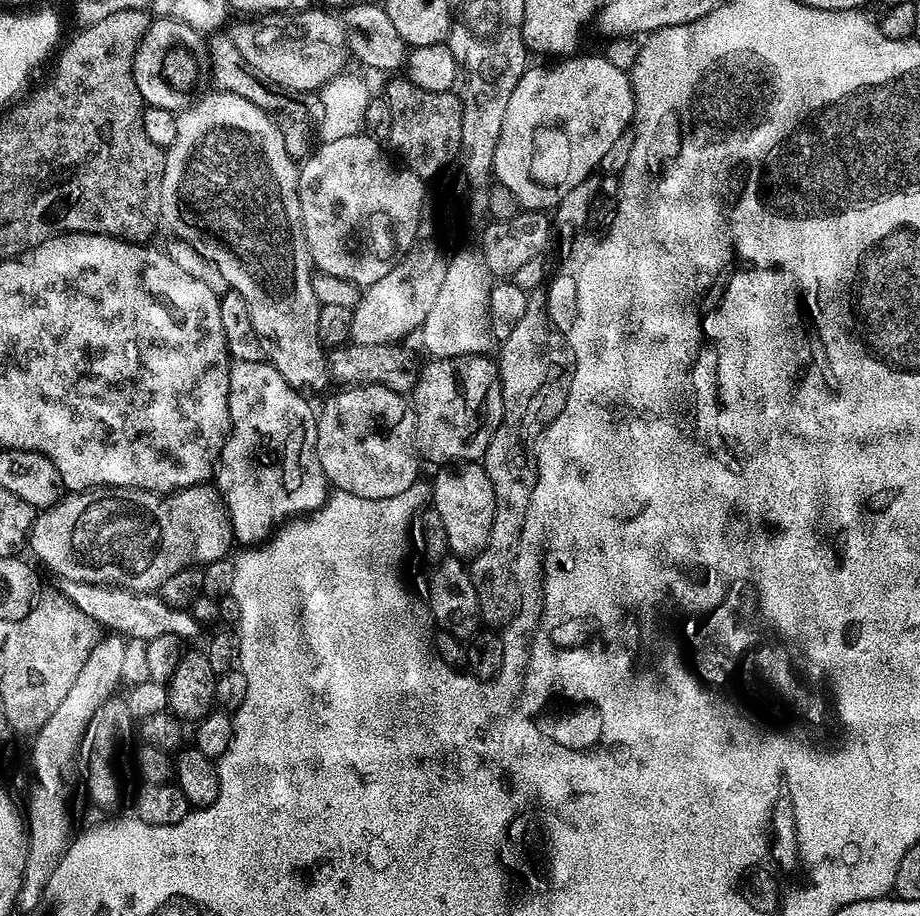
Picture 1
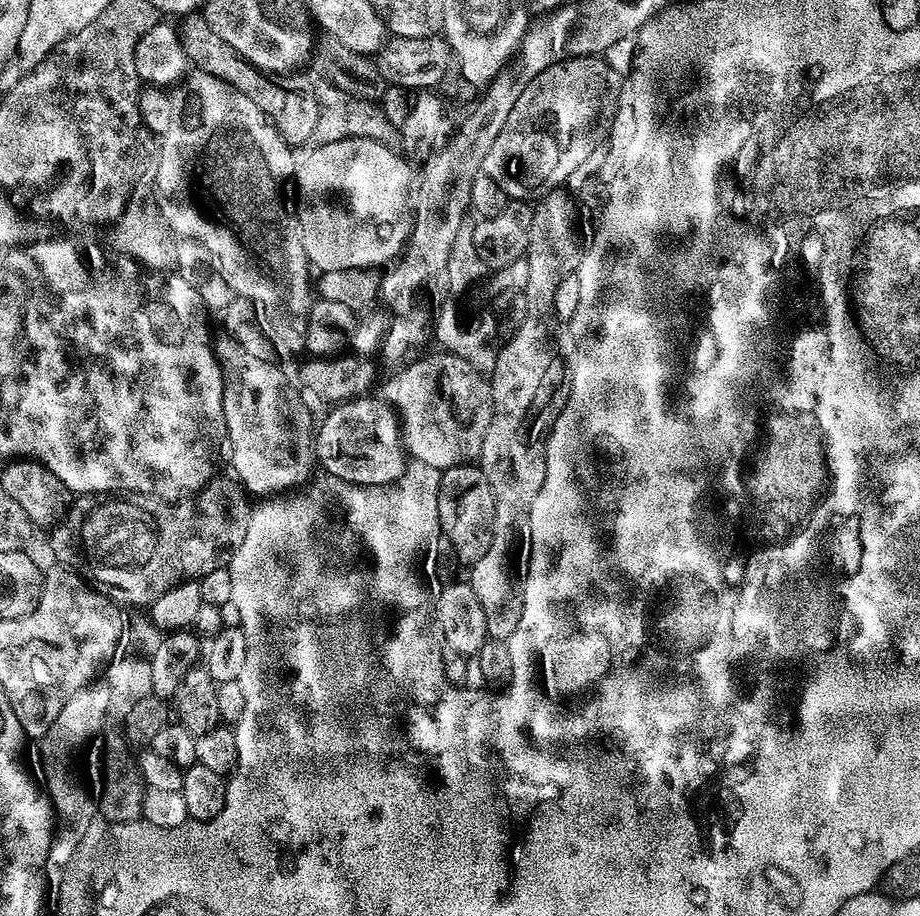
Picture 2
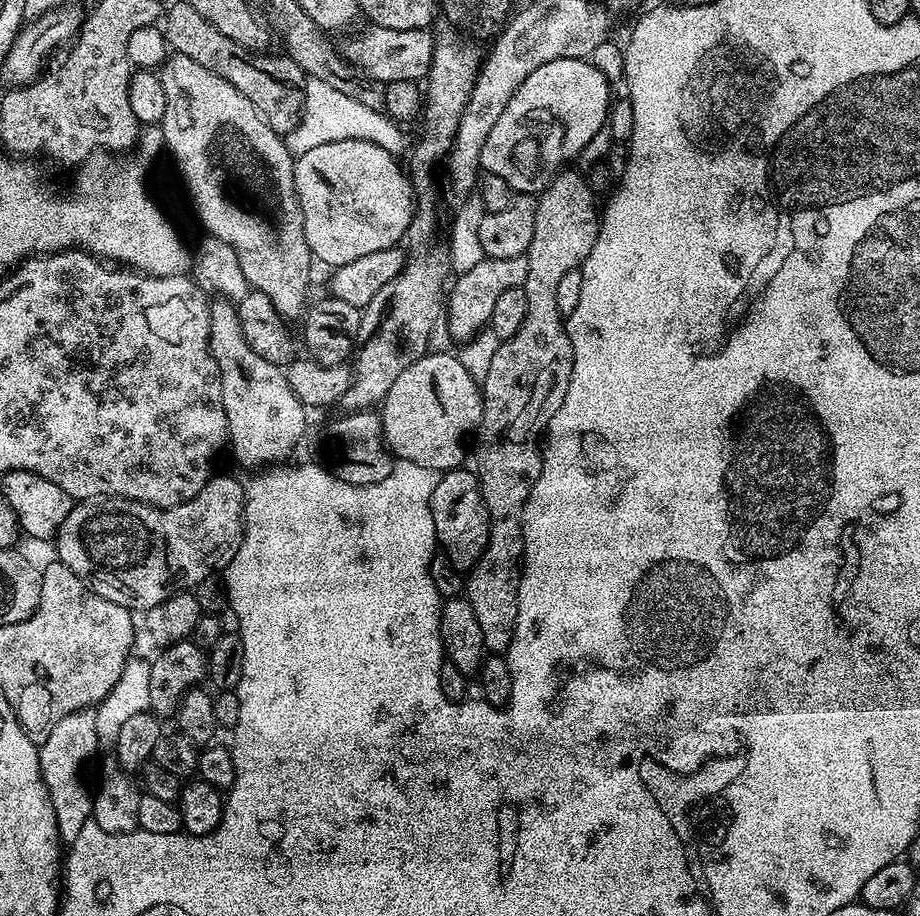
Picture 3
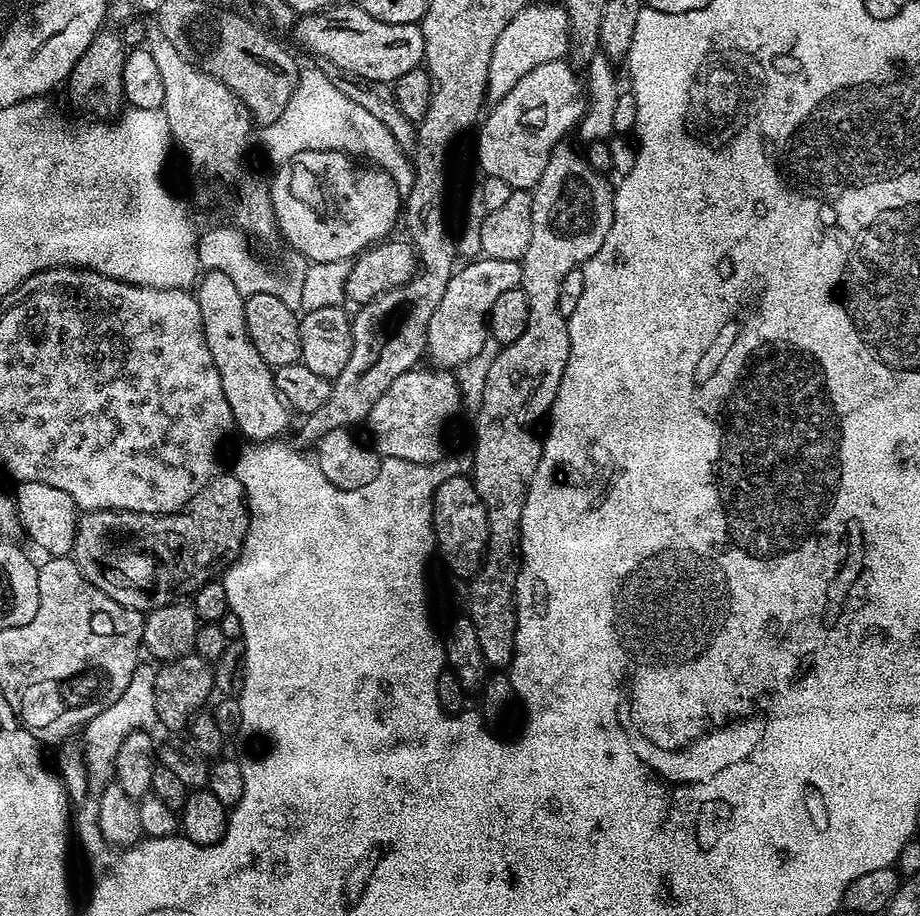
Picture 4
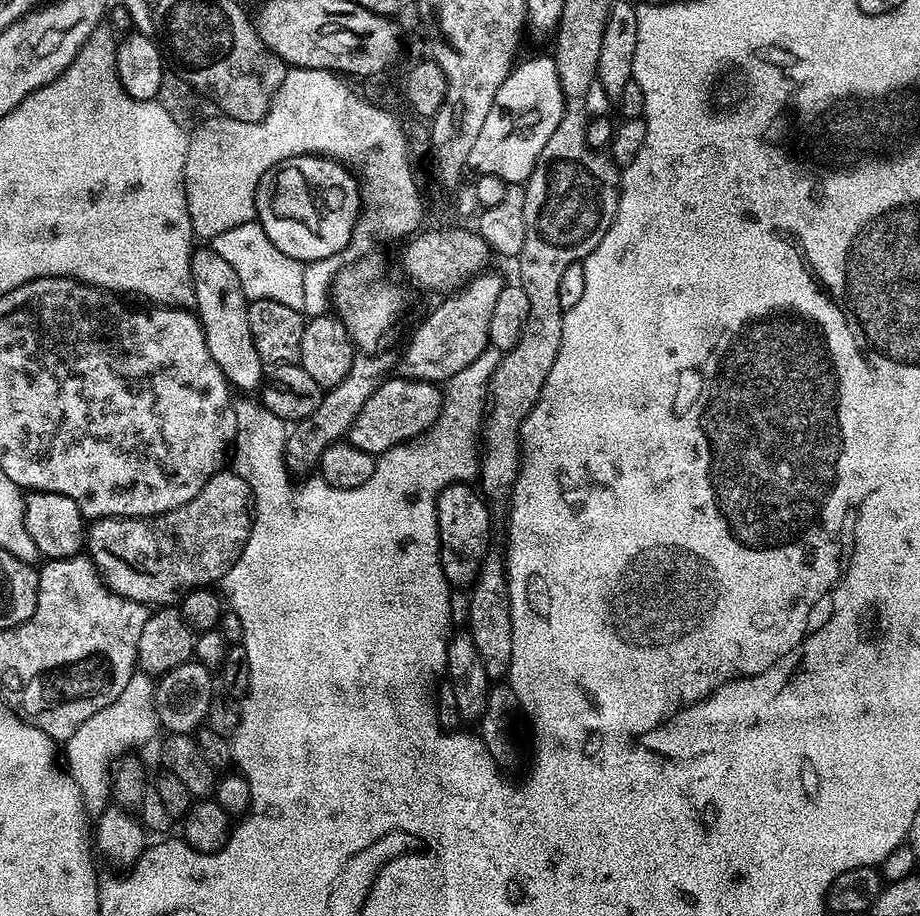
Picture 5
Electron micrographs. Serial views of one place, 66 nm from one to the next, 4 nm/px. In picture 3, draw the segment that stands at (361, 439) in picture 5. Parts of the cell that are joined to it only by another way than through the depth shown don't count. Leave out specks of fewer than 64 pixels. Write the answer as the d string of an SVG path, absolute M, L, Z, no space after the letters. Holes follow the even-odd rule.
M429 351L427 356L418 358L414 366L406 366L406 370L402 370L398 382L390 386L382 401L382 419L384 438L393 457L400 459L401 456L401 461L443 474L465 463L464 455L467 452L469 455L470 441L484 420L484 393L470 370L462 366L459 355L436 351Z

